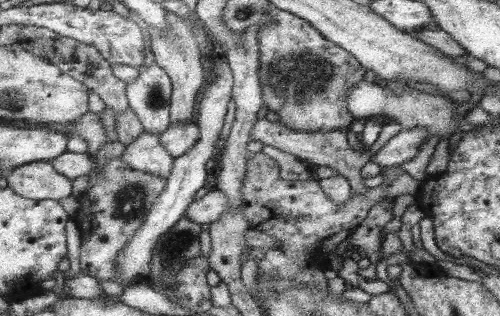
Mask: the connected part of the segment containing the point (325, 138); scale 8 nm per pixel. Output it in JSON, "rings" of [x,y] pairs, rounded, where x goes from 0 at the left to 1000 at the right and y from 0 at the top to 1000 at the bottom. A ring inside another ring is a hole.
{"rings":[[[530,373],[516,380],[506,405],[504,443],[518,443],[526,459],[550,462],[570,481],[594,491],[602,506],[614,513],[624,528],[630,525],[660,525],[674,535],[676,551],[684,551],[698,566],[704,598],[712,614],[728,614],[740,601],[730,589],[730,563],[722,557],[722,538],[726,525],[734,519],[734,509],[748,500],[750,484],[764,468],[770,453],[788,434],[794,421],[804,415],[804,399],[790,383],[772,380],[766,405],[762,405],[762,424],[754,437],[754,449],[746,462],[736,468],[724,468],[724,475],[708,475],[702,468],[702,456],[694,449],[694,411],[670,411],[666,418],[598,418],[558,386],[542,386]]]}

